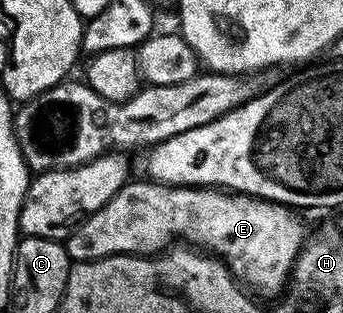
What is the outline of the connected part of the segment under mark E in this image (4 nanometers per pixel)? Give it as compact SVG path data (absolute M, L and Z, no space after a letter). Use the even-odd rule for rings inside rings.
M144 181L126 182L119 188L119 192L115 192L115 196L111 196L111 200L107 200L103 208L72 227L63 245L74 263L96 262L99 258L112 258L115 254L156 256L168 251L175 240L180 240L190 247L200 248L220 258L238 283L244 284L250 291L258 290L261 294L277 296L286 289L295 260L307 241L305 226L293 215L296 213L290 207L266 202L264 198L254 198L248 194L226 192L220 188L165 186L162 182Z

